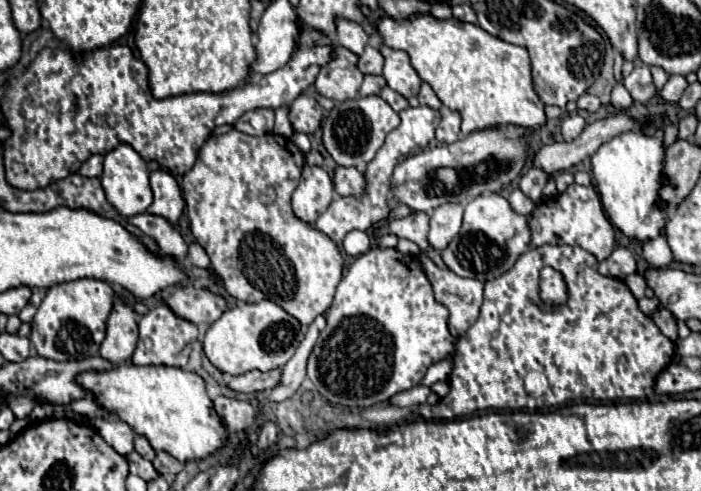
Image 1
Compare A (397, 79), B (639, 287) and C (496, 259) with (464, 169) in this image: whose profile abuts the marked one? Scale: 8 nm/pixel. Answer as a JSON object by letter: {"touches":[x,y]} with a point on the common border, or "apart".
{"A":"apart","B":"apart","C":{"touches":[480,195]}}

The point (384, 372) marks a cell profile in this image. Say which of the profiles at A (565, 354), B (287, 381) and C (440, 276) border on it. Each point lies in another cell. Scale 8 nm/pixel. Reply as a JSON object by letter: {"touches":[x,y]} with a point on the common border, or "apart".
{"A":{"touches":[454,349]},"B":{"touches":[313,345]},"C":{"touches":[435,298]}}

